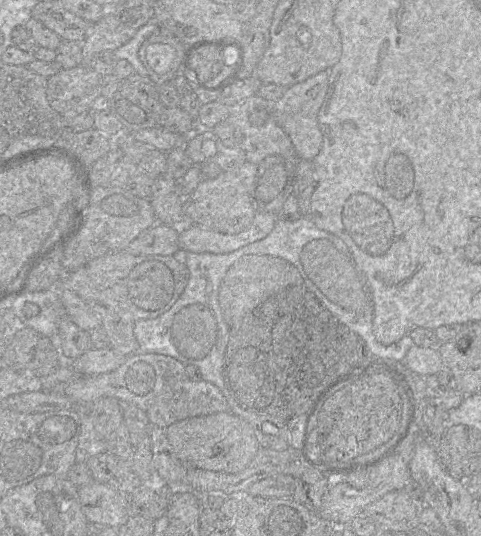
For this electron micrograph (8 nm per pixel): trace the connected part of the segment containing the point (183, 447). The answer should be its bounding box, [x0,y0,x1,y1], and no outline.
[165,412,260,473]

